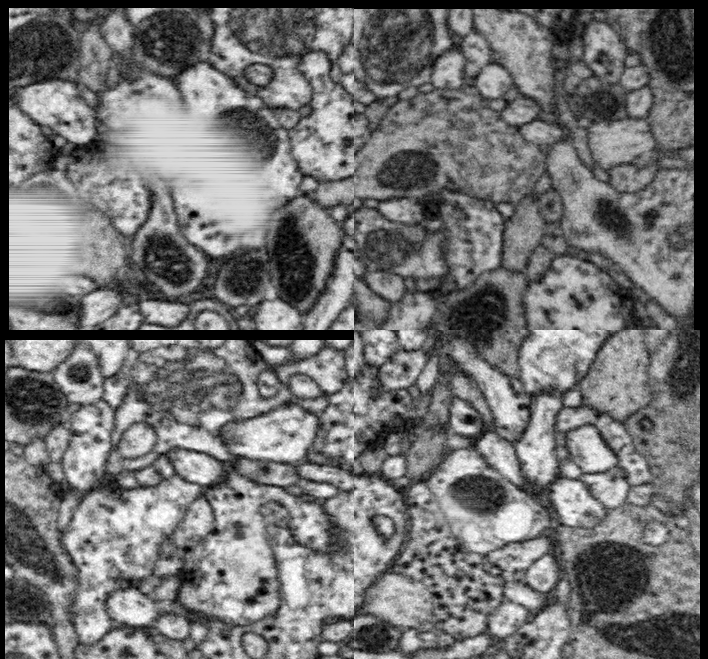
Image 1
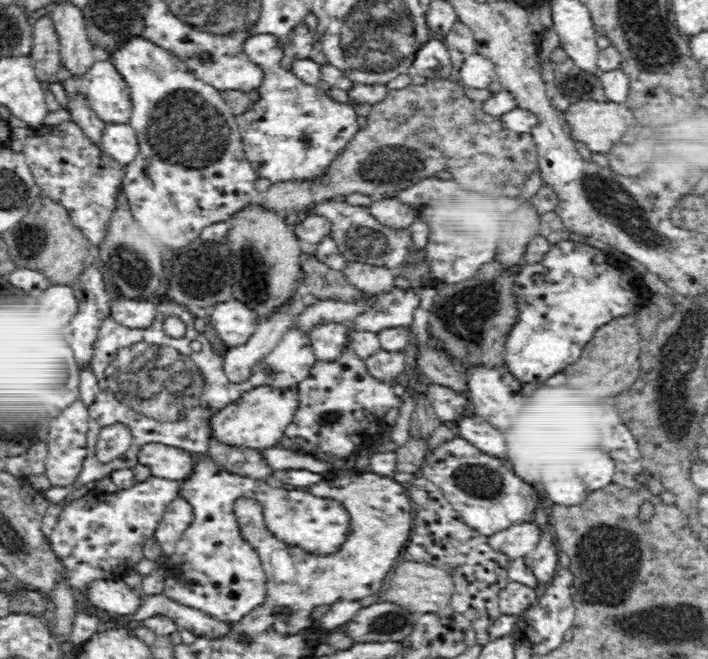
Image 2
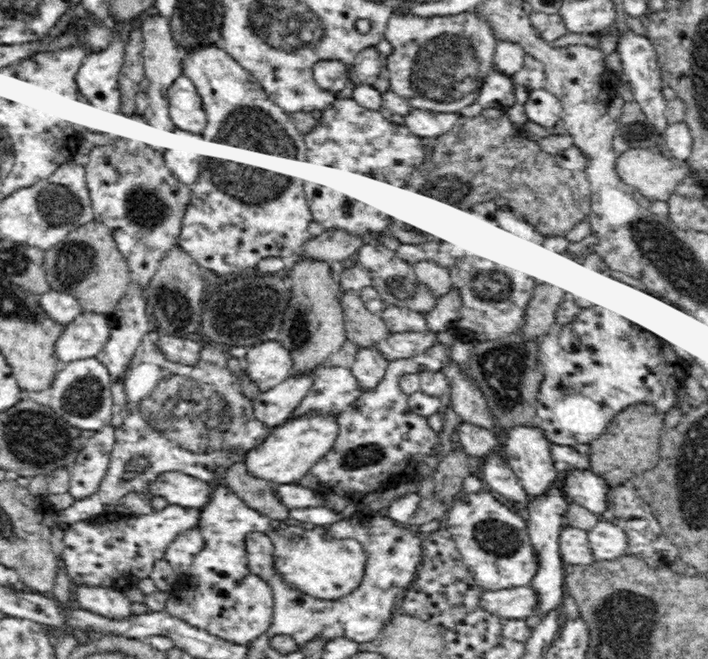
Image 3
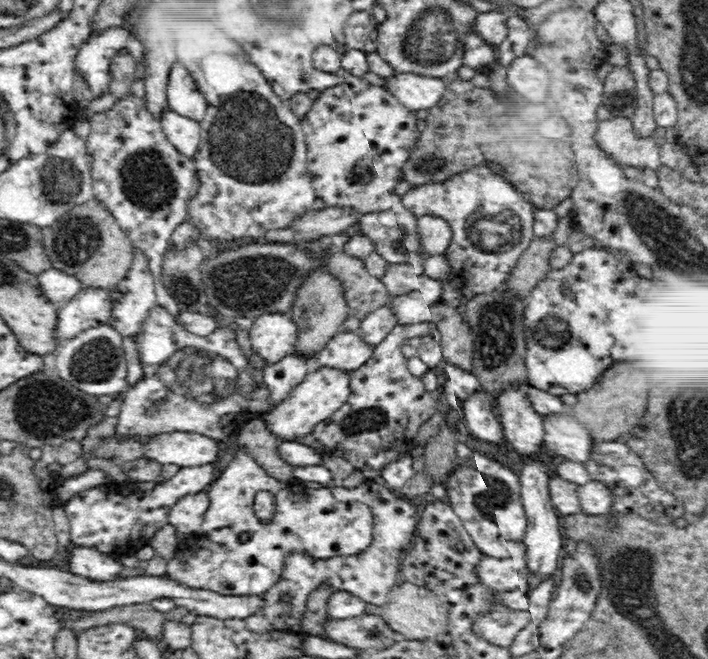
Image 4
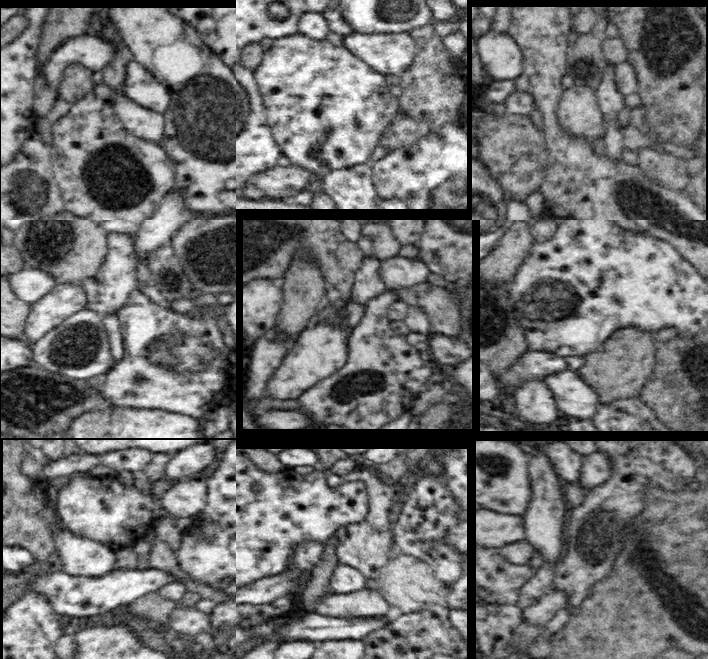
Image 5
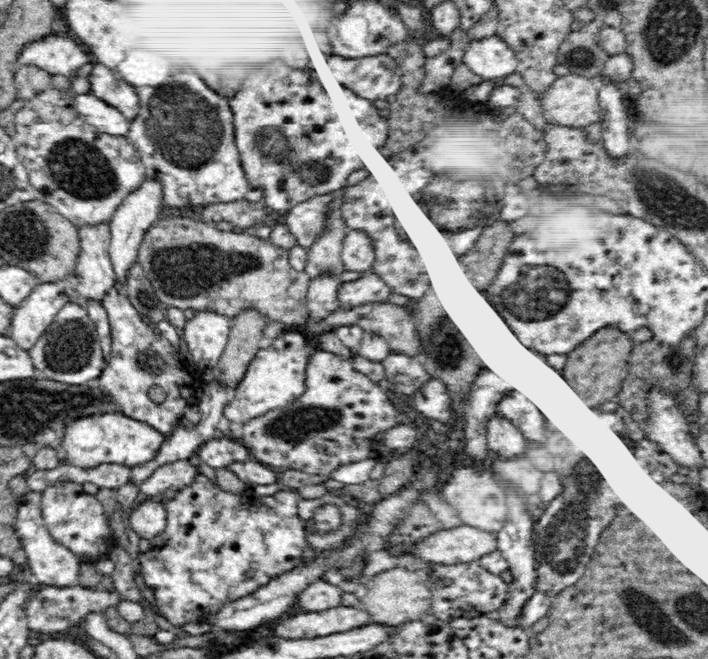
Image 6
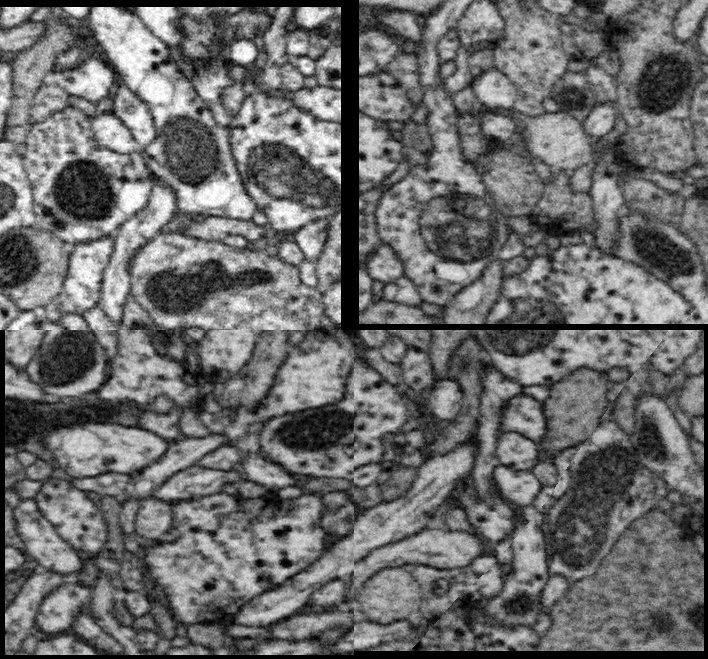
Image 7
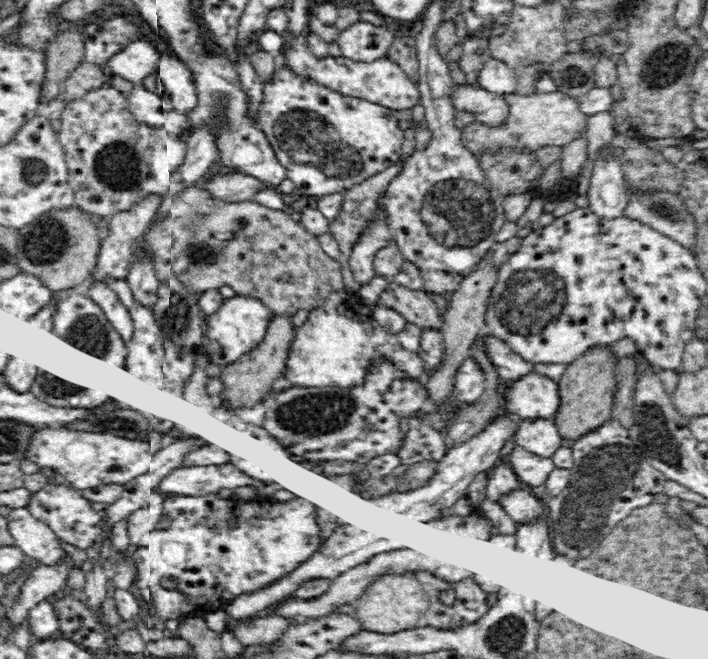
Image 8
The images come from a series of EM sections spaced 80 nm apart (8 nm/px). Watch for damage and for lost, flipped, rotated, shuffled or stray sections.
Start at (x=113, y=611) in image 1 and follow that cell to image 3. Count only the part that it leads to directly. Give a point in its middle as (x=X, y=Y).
(x=107, y=603)

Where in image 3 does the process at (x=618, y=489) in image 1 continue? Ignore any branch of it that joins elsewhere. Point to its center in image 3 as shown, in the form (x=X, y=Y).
(x=610, y=542)

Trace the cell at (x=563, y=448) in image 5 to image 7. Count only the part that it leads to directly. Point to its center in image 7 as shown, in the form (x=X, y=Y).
(x=520, y=488)

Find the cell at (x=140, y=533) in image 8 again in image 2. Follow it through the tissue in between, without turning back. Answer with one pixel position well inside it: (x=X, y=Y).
(x=179, y=516)

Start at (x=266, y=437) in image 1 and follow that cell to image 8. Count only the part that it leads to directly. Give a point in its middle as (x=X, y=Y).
(x=335, y=350)

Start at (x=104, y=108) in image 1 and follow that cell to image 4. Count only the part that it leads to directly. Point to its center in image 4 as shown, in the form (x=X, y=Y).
(x=184, y=96)

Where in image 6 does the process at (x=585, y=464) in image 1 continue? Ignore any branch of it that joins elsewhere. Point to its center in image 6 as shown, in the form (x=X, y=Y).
(x=520, y=407)

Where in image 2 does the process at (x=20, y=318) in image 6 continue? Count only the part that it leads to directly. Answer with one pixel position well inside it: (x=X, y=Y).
(x=58, y=306)

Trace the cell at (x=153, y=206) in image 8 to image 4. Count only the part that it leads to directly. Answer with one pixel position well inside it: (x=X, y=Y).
(x=132, y=300)

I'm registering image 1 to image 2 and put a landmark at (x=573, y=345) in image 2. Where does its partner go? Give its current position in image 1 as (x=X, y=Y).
(x=579, y=363)

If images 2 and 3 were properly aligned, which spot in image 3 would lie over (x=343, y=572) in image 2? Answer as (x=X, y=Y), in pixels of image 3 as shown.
(x=344, y=617)

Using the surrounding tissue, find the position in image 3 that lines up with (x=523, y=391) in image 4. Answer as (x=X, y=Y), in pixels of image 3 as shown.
(x=534, y=440)

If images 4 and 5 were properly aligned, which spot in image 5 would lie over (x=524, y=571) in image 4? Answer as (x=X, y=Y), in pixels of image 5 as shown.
(x=531, y=543)

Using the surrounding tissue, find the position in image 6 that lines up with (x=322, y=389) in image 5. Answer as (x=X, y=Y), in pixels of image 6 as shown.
(x=273, y=424)

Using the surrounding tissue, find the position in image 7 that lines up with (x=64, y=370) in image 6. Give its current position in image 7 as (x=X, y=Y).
(x=59, y=385)

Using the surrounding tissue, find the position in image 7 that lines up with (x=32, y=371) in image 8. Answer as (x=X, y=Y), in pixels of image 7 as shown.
(x=30, y=350)

